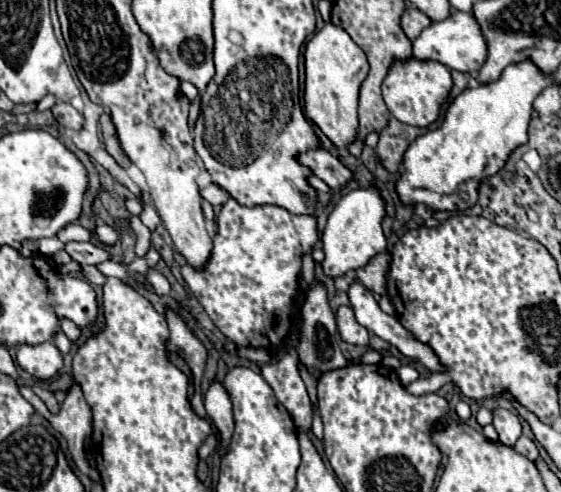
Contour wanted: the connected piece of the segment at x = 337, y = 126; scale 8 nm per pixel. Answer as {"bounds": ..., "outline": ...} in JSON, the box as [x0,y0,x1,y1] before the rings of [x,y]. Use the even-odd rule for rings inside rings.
{"bounds":[304,22,368,148],"outline":[[[330,22],[306,44],[304,60],[304,110],[336,148],[348,148],[358,138],[358,90],[368,76],[368,60],[362,48]]]}

